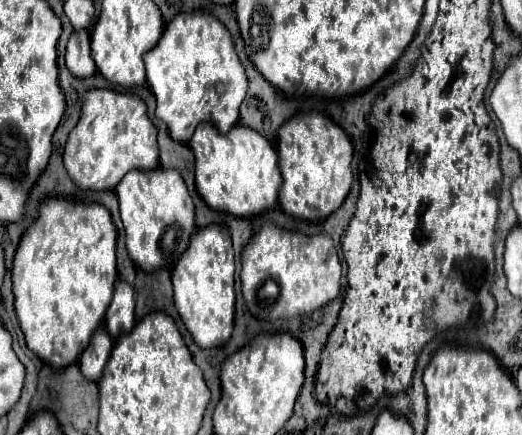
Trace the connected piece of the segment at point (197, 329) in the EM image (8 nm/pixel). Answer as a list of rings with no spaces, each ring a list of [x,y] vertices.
[[[211,224],[207,228],[197,228],[189,248],[177,260],[171,282],[175,292],[175,308],[191,332],[193,340],[201,348],[221,346],[229,340],[233,332],[233,314],[235,314],[235,290],[233,290],[233,246],[231,234],[221,224]]]

